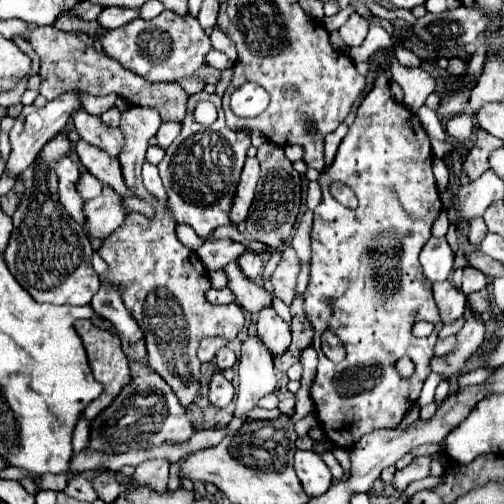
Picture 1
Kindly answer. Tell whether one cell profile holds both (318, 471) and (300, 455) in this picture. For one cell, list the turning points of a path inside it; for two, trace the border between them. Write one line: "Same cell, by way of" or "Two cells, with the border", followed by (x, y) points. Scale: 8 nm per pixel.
Same cell, by way of (310, 462)

